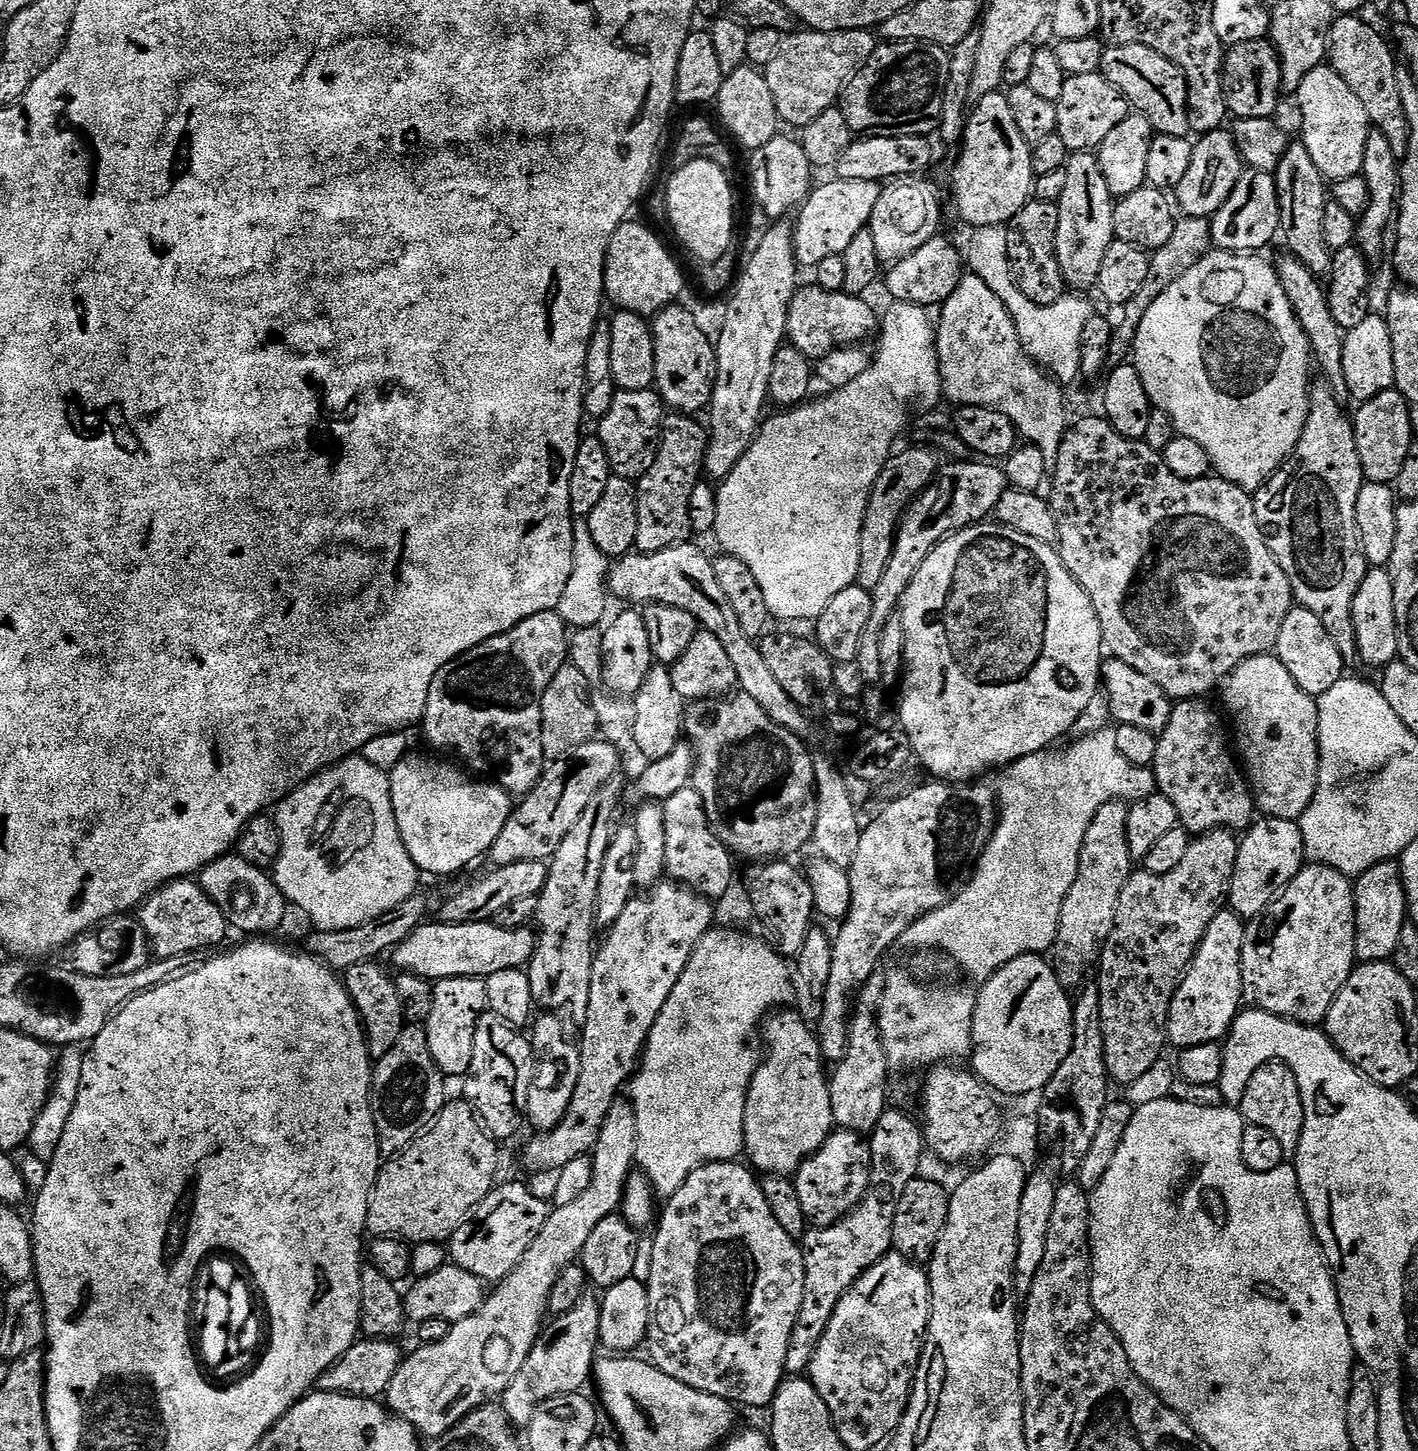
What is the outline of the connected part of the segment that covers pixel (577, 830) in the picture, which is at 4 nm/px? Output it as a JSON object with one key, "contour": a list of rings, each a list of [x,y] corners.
{"contour":[[[620,774],[612,776],[602,790],[590,798],[590,806],[582,810],[582,818],[574,822],[570,834],[562,838],[558,850],[547,861],[548,877],[544,889],[536,897],[534,928],[538,935],[526,971],[537,1005],[560,1016],[583,1018],[590,1006],[590,974],[594,947],[598,942],[598,878],[602,874],[602,862],[614,831],[612,815],[624,792],[622,777]]]}

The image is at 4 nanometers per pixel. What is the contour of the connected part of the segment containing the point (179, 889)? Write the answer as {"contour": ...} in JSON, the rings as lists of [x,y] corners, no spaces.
{"contour":[[[195,879],[171,880],[145,899],[138,909],[142,930],[146,930],[152,956],[165,960],[175,956],[188,956],[203,948],[212,948],[224,940],[230,925],[222,910],[200,889]]]}

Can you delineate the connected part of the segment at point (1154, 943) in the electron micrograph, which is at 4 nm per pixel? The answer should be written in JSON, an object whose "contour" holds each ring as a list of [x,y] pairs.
{"contour":[[[1230,828],[1201,832],[1193,839],[1182,863],[1170,874],[1133,871],[1124,883],[1116,903],[1114,926],[1103,941],[1098,961],[1098,983],[1102,1010],[1104,1061],[1109,1081],[1132,1084],[1140,1080],[1160,1060],[1168,1044],[1168,1011],[1180,979],[1192,964],[1194,954],[1214,918],[1225,911],[1230,882],[1234,878],[1234,862],[1238,862],[1240,841]]]}

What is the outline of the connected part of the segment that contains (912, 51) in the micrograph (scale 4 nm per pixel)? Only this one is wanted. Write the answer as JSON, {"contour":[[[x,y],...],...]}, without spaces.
{"contour":[[[893,40],[877,43],[861,68],[844,85],[838,101],[854,134],[931,137],[937,131],[948,77],[949,53],[937,44],[921,40]]]}

